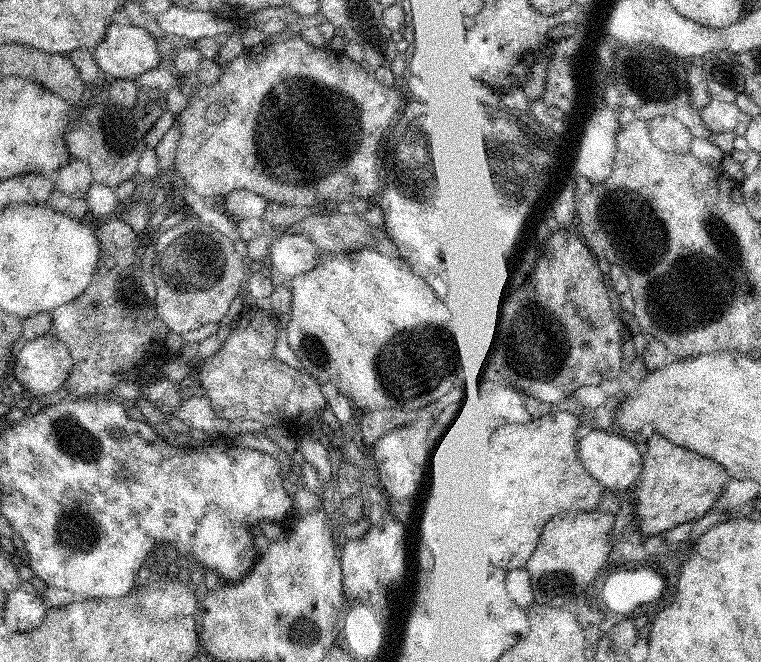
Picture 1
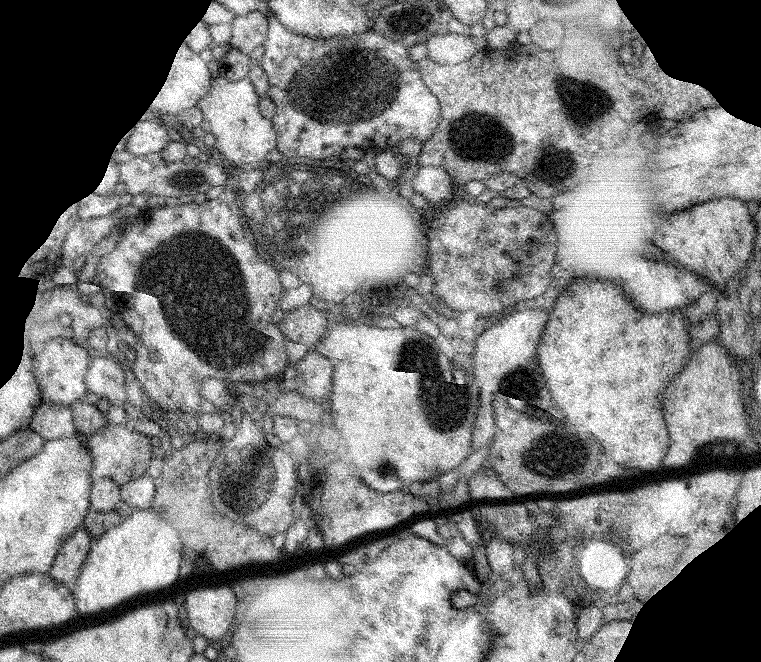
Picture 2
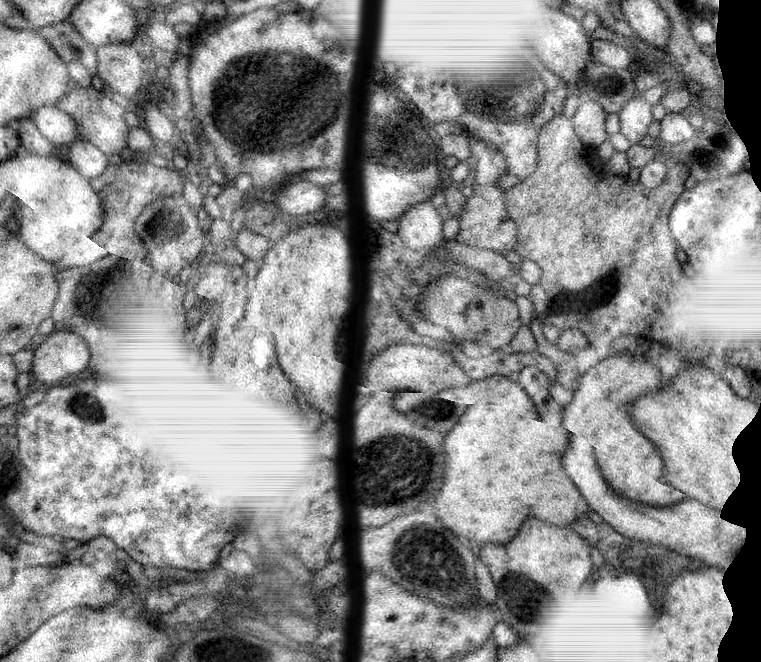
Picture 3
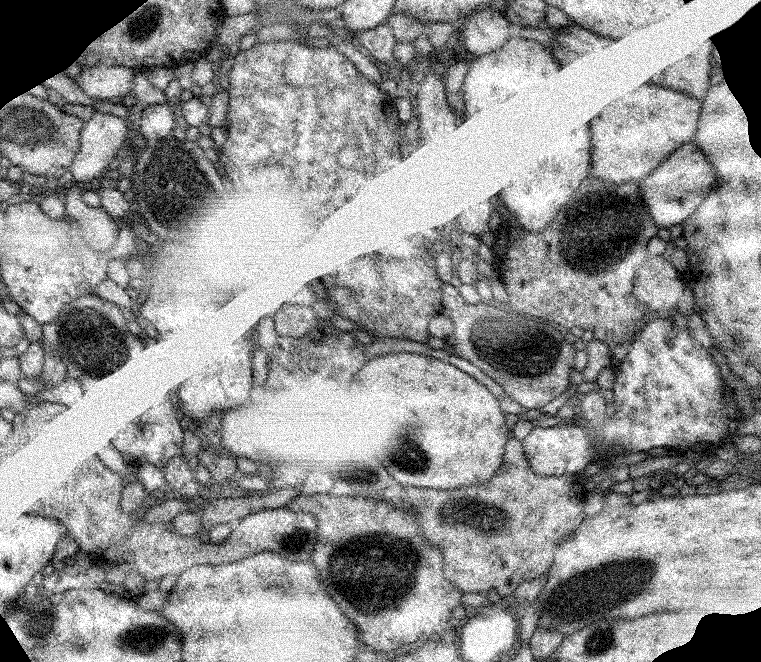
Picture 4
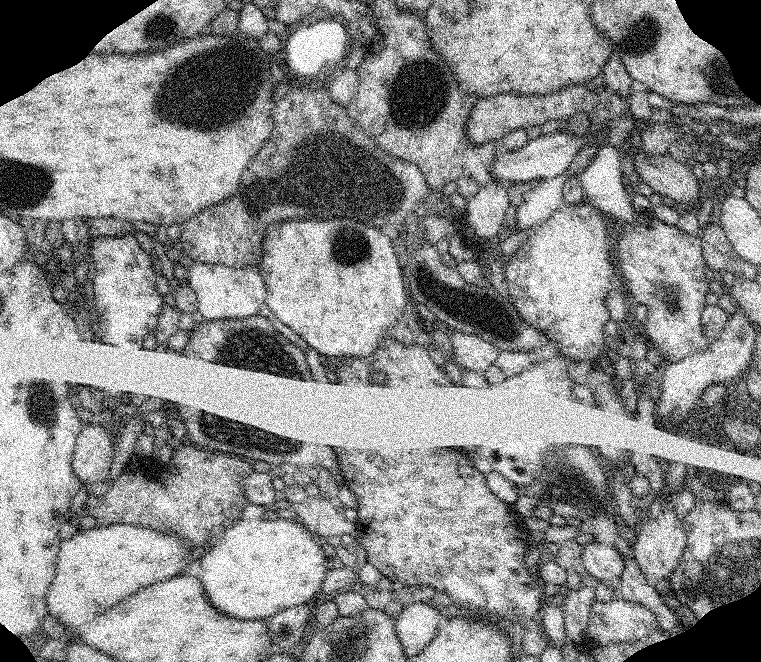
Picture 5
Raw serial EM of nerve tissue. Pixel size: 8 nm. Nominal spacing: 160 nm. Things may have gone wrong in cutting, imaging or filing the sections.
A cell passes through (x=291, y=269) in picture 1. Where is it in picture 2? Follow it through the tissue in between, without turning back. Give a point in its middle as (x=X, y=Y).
(x=313, y=378)

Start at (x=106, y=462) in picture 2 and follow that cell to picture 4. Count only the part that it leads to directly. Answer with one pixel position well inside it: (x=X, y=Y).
(x=437, y=127)

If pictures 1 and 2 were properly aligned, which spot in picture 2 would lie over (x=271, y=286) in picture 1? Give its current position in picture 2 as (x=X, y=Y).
(x=316, y=443)

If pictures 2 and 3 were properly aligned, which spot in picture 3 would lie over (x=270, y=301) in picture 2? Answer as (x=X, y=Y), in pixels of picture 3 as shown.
(x=325, y=157)

